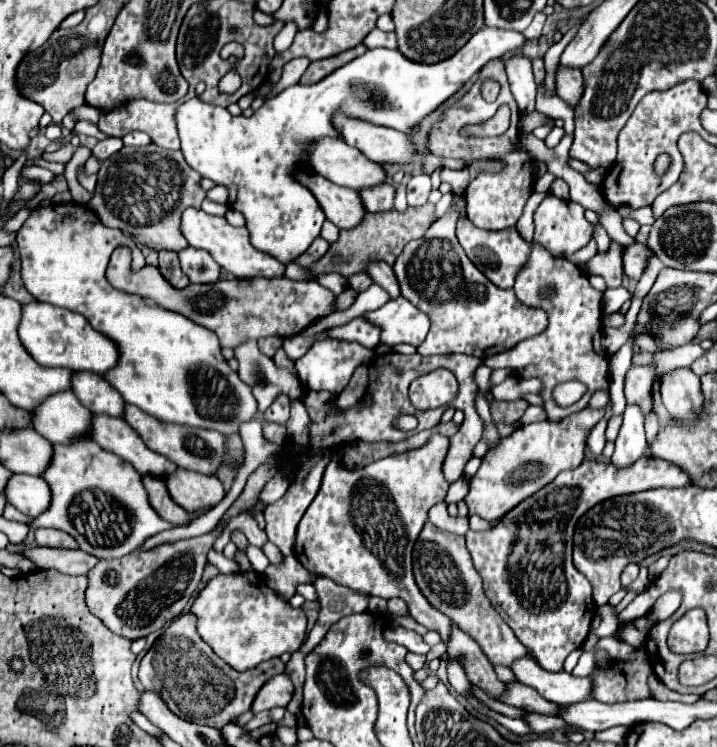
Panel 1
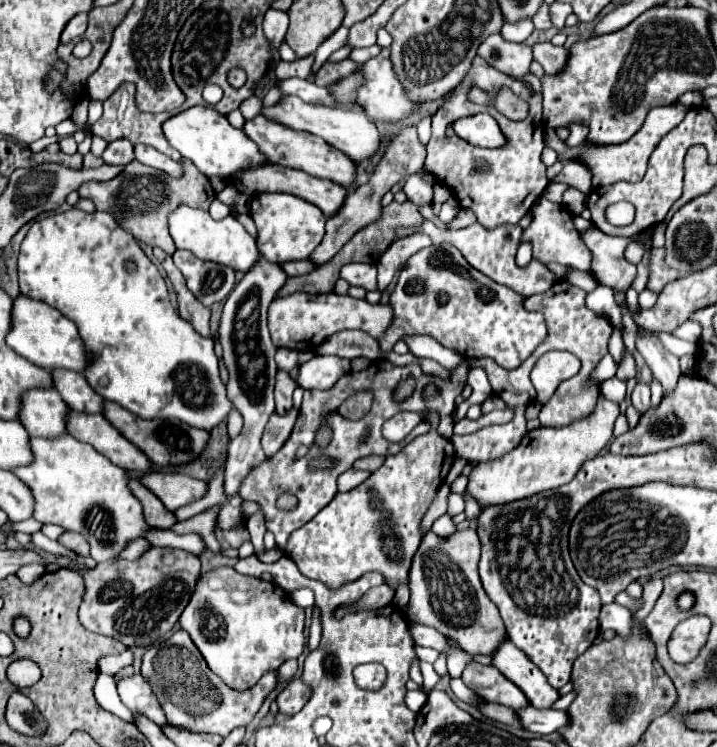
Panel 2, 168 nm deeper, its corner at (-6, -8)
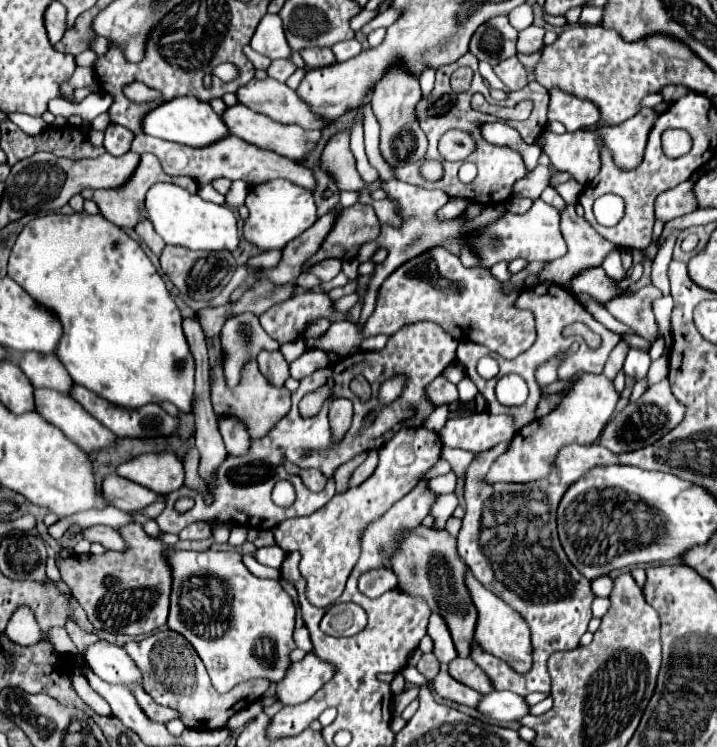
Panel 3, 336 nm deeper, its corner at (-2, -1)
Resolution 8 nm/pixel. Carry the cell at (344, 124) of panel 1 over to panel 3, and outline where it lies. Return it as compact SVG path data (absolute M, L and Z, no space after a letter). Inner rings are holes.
M253 78L251 82L247 82L247 86L241 86L235 96L243 106L259 114L267 114L281 124L299 124L305 130L321 130L329 124L321 118L317 120L309 106L305 106L305 102L299 102L295 90L273 78Z

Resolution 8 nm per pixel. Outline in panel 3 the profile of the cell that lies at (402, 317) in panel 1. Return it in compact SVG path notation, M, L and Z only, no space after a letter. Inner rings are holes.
M309 290L291 296L281 304L275 304L273 308L269 308L259 316L259 322L271 338L283 344L293 338L299 338L305 332L305 326L319 316L329 316L333 322L345 320L347 314L339 314L331 308L333 300L329 300L325 292Z

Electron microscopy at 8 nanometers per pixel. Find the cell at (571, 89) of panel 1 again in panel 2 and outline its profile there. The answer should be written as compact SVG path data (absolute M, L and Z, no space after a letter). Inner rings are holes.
M537 43L533 45L533 59L539 61L547 75L559 75L561 69L567 67L569 49L555 47L551 43Z

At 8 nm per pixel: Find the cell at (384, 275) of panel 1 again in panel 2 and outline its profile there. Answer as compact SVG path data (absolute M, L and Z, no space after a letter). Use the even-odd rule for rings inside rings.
M349 263L341 269L341 277L347 279L351 285L359 285L367 291L377 289L377 267L367 263Z

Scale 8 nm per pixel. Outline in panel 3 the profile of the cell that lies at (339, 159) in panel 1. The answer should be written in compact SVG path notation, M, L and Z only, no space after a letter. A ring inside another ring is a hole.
M243 104L227 106L221 114L221 120L229 128L229 134L233 134L237 138L243 138L245 142L261 146L265 150L273 150L273 152L289 158L289 160L295 160L295 162L305 160L309 156L309 152L315 148L317 140L319 140L319 136L317 136L319 132L315 132L315 130L303 130L301 126L295 126L295 124L279 124L279 122L267 118L265 114L253 112L251 108L247 108Z

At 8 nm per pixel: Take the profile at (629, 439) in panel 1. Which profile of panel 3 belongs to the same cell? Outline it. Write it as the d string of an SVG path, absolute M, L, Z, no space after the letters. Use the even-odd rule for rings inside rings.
M631 348L629 354L627 354L627 358L625 358L623 370L625 370L627 376L633 376L635 380L641 380L641 378L647 376L649 364L651 364L651 360L649 360L649 354L645 350Z

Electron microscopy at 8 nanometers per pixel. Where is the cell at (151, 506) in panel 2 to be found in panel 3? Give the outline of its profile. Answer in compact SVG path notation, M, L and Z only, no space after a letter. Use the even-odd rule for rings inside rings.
M117 474L105 476L105 480L101 482L101 492L109 506L115 506L125 512L137 512L157 500L157 494L153 494L153 490Z

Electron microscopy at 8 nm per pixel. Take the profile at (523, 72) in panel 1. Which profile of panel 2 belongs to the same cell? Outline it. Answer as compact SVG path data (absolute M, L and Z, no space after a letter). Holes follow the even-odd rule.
M495 33L493 37L489 37L487 41L481 43L479 57L483 57L489 65L497 67L499 71L503 71L519 81L531 73L529 71L529 65L533 61L531 47L527 47L525 43L501 41L499 33Z

